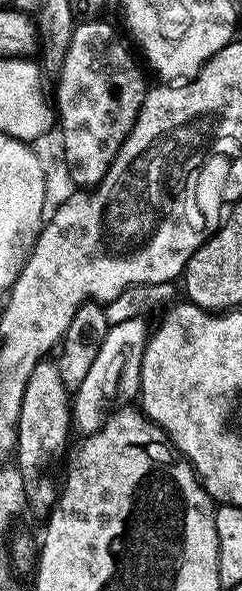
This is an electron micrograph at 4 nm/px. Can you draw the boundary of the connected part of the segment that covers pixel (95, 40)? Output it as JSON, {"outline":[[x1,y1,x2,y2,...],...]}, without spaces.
{"outline":[[99,18,77,23,56,80,59,85,54,110,58,115,58,130,60,126,60,134,64,137,64,162,76,188,95,188,104,179,122,144,130,136,144,95,150,89,121,36,104,21]]}

